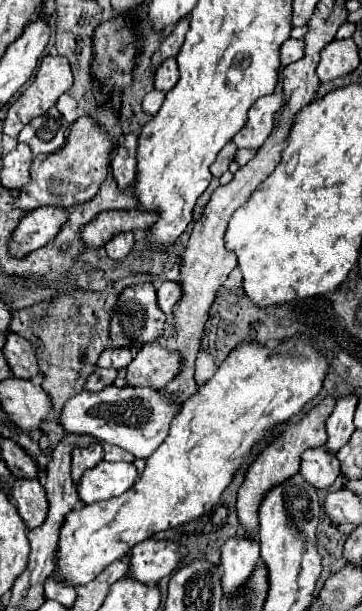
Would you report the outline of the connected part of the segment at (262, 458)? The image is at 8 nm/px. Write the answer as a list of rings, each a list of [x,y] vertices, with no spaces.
[[[325,396],[317,406],[313,406],[299,422],[291,424],[289,428],[285,428],[279,436],[275,436],[259,454],[257,458],[249,464],[247,472],[245,472],[245,480],[237,492],[237,512],[239,512],[239,520],[247,532],[247,536],[255,536],[257,528],[259,528],[259,502],[263,500],[263,496],[267,494],[267,490],[271,490],[275,484],[285,482],[289,476],[299,472],[299,462],[301,462],[301,454],[307,448],[313,446],[321,446],[327,442],[327,432],[325,432],[325,420],[327,416],[333,412],[333,406],[337,402],[337,396]]]

